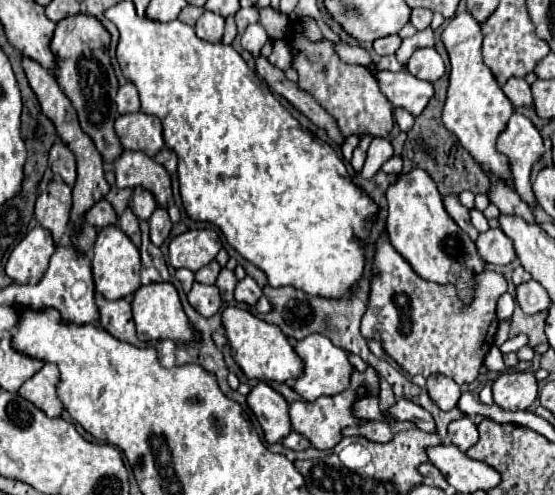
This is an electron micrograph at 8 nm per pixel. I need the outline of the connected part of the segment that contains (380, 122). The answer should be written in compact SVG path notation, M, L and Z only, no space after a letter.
M299 23L293 25L289 35L289 45L293 51L293 67L299 73L299 87L315 97L327 113L331 113L343 133L347 135L373 135L387 137L393 129L393 105L379 91L375 75L361 65L345 65L333 51L331 41L311 43L305 39Z

